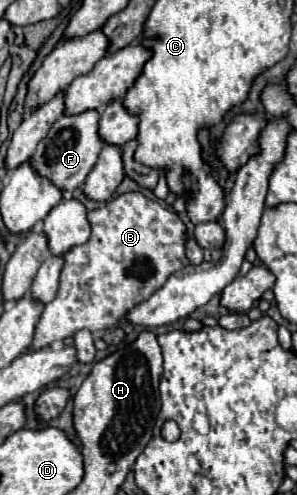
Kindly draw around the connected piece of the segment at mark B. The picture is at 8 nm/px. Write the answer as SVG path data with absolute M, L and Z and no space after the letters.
M126 192L116 196L106 206L88 212L88 220L92 224L92 236L88 242L72 246L64 254L66 266L62 270L58 294L44 306L30 350L50 346L54 340L64 340L84 328L90 332L116 328L128 310L148 300L158 288L162 288L170 274L190 264L186 258L186 224L178 218L176 212L170 212L170 208L166 208L162 202L152 200L142 192Z

